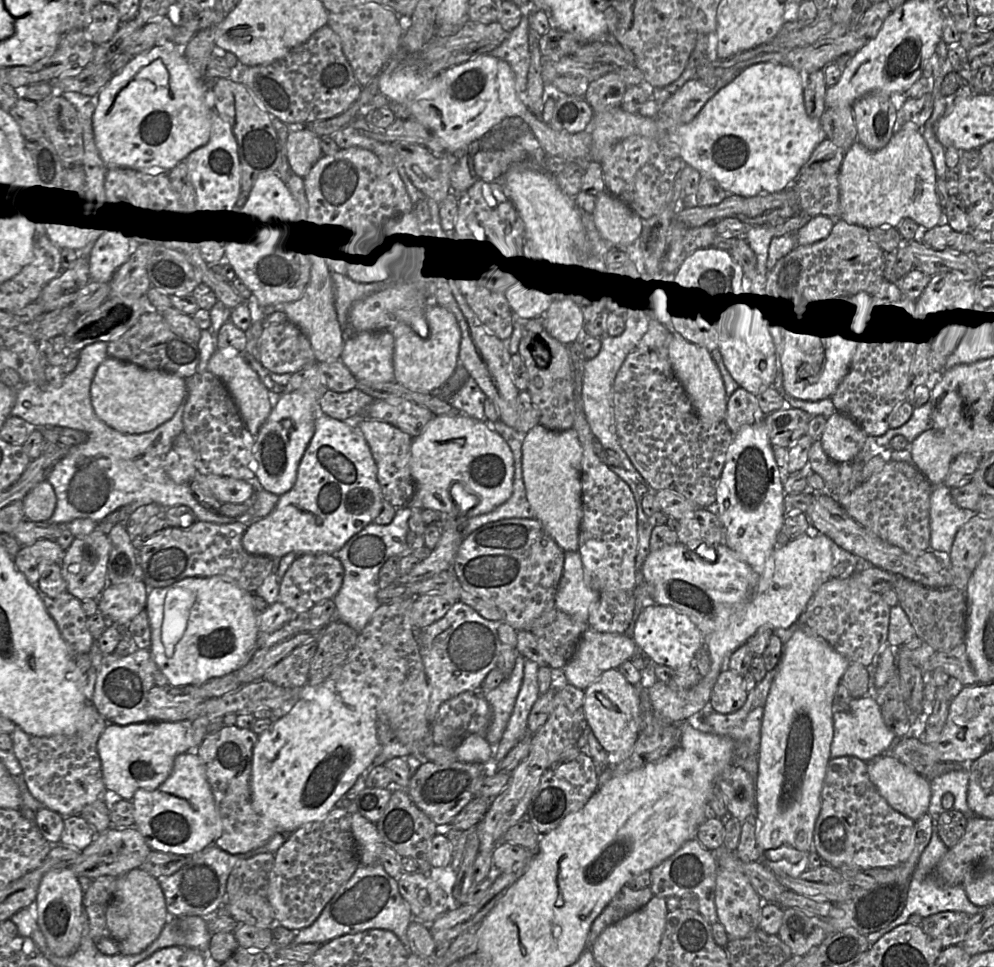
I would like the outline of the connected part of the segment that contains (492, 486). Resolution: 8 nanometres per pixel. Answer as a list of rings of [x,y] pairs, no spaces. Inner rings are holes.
[[[469,415],[434,416],[424,431],[411,443],[410,472],[415,484],[415,492],[408,501],[407,507],[432,509],[448,516],[461,516],[466,519],[485,514],[506,502],[512,494],[514,464],[509,445],[495,430],[490,429],[483,421]],[[451,487],[460,487],[468,496],[474,496],[477,504],[468,511],[459,511],[452,500]]]

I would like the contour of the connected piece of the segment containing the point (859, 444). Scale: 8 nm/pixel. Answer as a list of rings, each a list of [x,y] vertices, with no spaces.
[[[834,411],[825,424],[820,442],[835,462],[852,461],[865,446],[868,435],[850,417]]]

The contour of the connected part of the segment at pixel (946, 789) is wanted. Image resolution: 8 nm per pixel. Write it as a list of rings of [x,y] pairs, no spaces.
[[[963,764],[963,768],[949,771],[930,781],[931,797],[927,813],[932,818],[933,829],[934,824],[937,826],[940,815],[947,811],[941,803],[942,797],[946,793],[954,795],[955,802],[952,809],[963,813],[967,819],[974,816],[967,803],[968,783],[968,764]]]

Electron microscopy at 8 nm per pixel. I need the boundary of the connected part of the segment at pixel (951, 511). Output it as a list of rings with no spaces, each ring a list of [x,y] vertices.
[[[944,483],[932,485],[930,495],[930,548],[950,553],[955,536],[975,512],[959,507]]]

